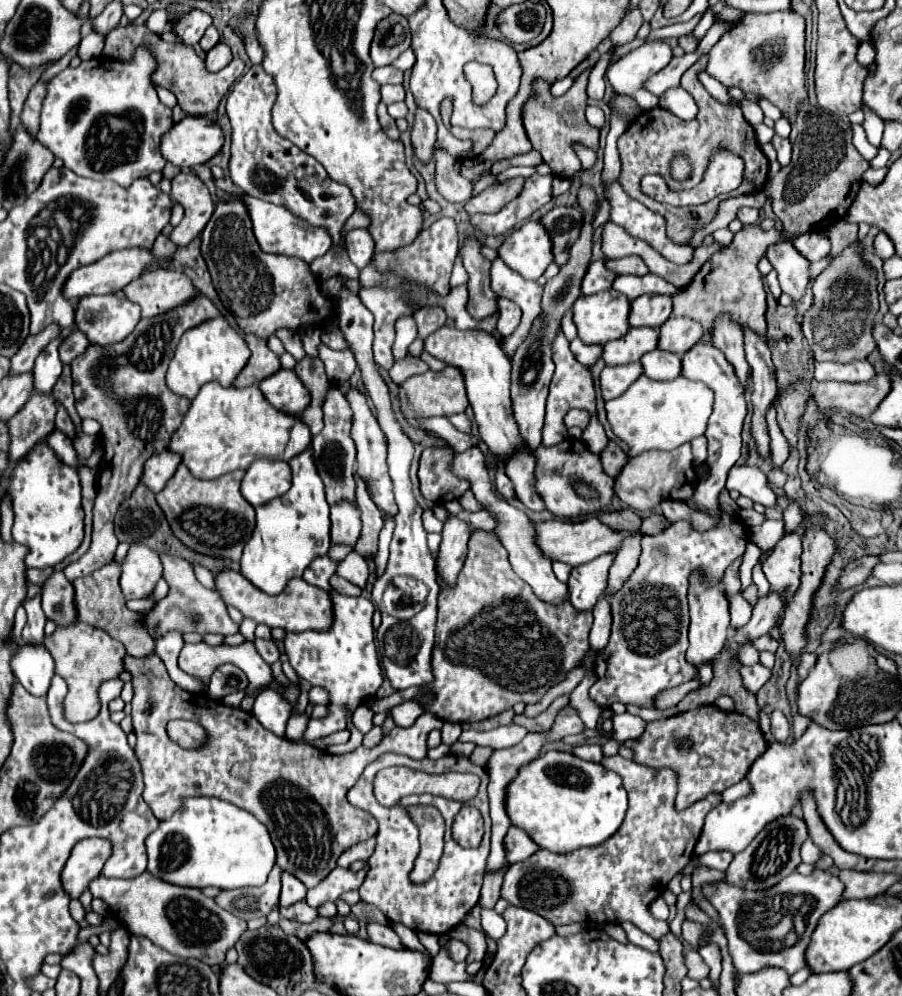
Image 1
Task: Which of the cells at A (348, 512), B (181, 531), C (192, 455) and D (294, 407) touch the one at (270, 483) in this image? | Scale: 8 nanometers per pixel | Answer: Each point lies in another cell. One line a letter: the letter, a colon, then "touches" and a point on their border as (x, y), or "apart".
A: apart
B: touches (242, 493)
C: touches (268, 458)
D: apart

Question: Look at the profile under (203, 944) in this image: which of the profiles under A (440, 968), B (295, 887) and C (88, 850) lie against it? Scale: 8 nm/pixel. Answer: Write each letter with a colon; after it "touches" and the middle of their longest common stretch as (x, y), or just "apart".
A: apart
B: apart
C: touches (92, 881)

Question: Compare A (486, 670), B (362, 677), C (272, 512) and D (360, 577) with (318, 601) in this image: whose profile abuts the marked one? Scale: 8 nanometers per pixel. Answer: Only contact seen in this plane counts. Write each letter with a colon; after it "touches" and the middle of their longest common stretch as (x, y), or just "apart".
A: apart
B: touches (331, 607)
C: touches (263, 590)
D: apart

